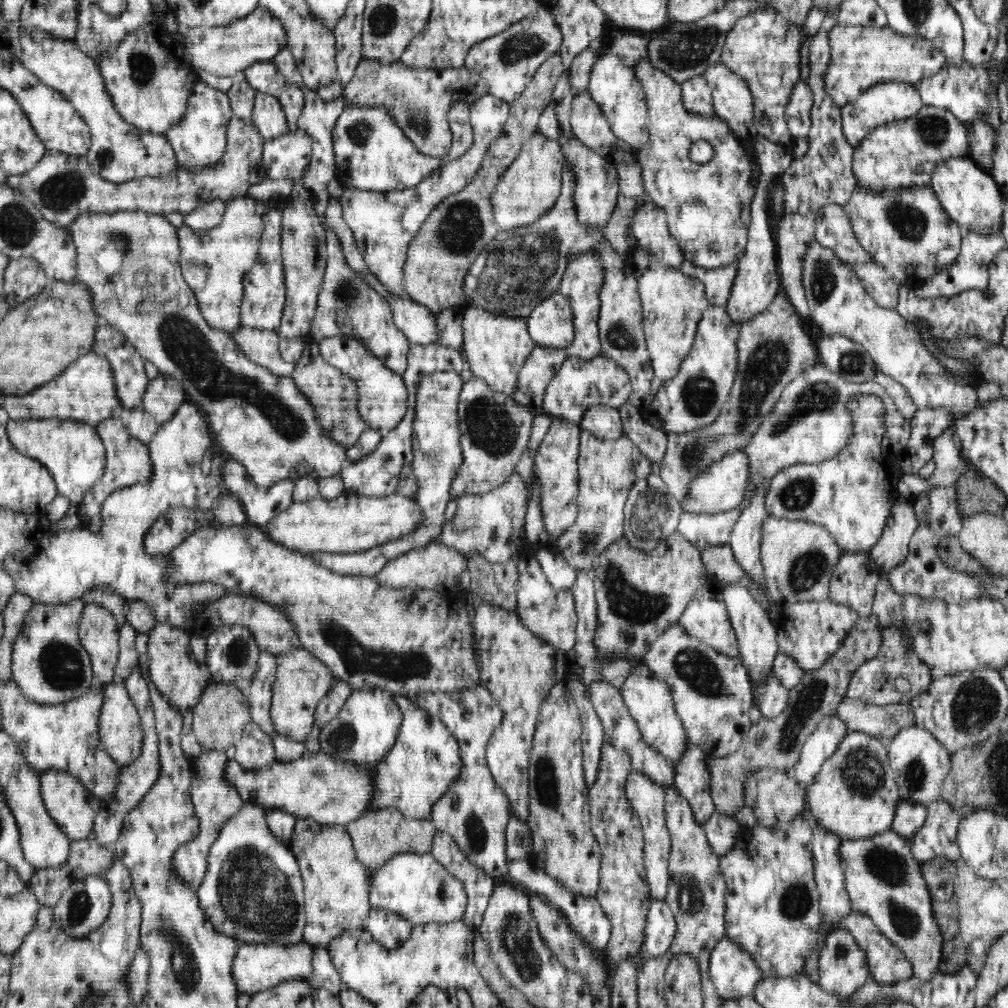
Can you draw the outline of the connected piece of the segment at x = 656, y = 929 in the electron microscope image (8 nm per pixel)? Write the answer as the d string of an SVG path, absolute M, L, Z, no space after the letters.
M653 900L645 924L644 954L656 960L670 948L676 932L674 913L664 900Z

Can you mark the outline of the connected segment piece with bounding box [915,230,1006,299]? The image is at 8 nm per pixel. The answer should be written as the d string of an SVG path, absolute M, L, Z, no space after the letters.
M966 232L962 234L962 247L956 263L944 273L939 273L922 280L922 286L915 290L918 299L936 299L936 298L951 298L968 290L982 290L988 292L989 269L994 261L994 258L1002 251L1006 245L1001 232L997 234L984 236L978 235L976 232Z

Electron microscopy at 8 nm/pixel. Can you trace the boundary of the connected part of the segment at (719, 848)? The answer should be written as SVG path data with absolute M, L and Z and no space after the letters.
M716 810L702 825L710 846L719 858L732 850L742 831L742 826L734 817L723 815Z

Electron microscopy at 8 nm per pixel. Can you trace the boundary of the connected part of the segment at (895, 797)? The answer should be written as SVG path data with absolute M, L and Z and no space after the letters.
M850 731L840 742L838 750L824 761L820 774L812 786L807 787L807 817L811 822L821 824L828 832L833 832L842 841L870 839L874 835L891 828L895 808L902 801L896 776L890 767L887 747L875 737L865 733Z

